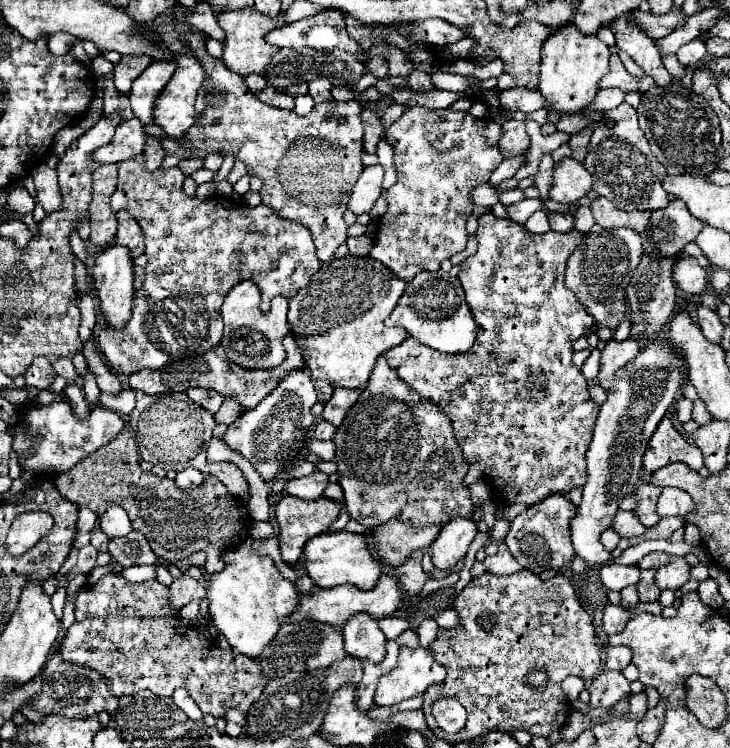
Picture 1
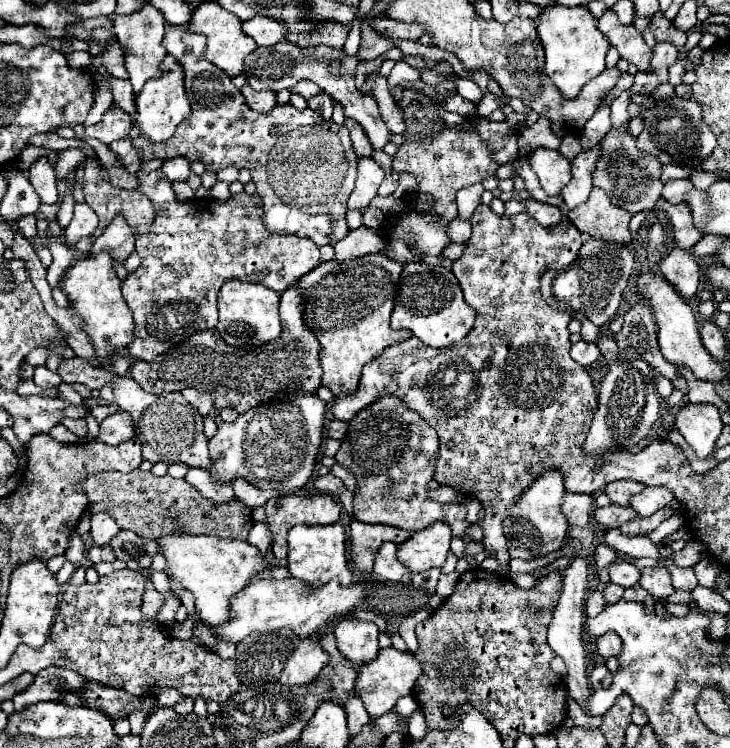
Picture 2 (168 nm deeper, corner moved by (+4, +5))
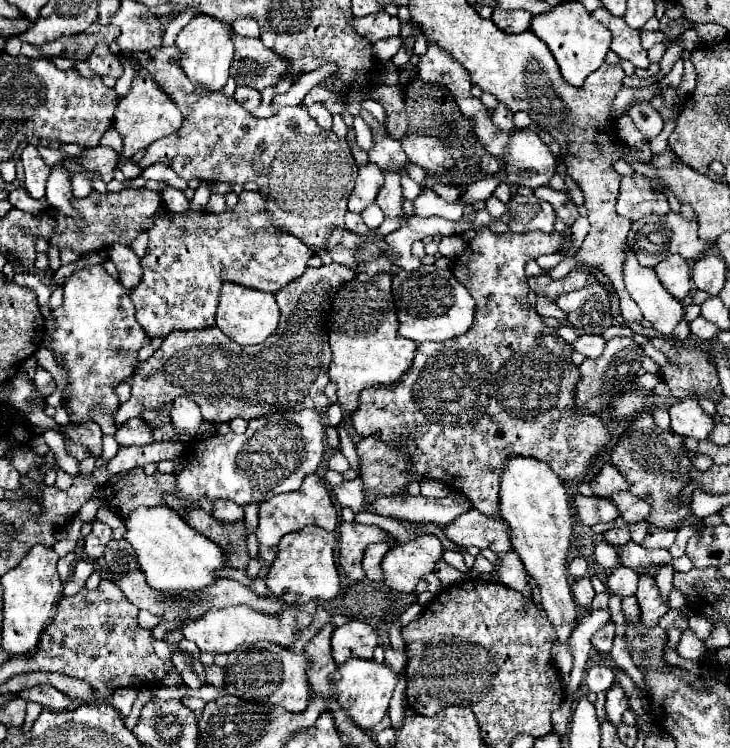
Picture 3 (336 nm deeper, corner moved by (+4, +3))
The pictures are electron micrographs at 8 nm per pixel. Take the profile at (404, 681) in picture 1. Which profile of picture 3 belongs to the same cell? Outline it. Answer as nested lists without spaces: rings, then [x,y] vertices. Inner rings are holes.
[[[350,658],[346,660],[346,664],[338,666],[338,672],[332,674],[332,680],[334,680],[334,694],[338,696],[340,708],[344,708],[360,728],[370,730],[386,716],[392,692],[400,680],[400,672],[392,670],[386,662],[380,664],[376,660]]]

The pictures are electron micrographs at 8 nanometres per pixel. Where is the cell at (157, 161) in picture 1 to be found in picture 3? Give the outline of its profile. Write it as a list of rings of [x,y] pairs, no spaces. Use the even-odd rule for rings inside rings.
[[[108,146],[88,148],[78,158],[80,158],[80,166],[84,170],[98,172],[104,182],[110,182],[114,178],[116,168],[118,168],[118,154]]]

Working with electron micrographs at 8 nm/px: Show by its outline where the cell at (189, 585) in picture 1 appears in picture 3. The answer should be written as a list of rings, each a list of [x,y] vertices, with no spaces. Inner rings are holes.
[[[140,610],[137,617],[137,624],[141,628],[152,630],[152,628],[157,626],[163,619],[163,617],[153,615],[148,610]]]

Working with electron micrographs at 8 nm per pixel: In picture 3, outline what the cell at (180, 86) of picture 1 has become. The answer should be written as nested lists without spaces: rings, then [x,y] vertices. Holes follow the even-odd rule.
[[[142,68],[142,72],[134,76],[130,92],[118,102],[116,112],[114,112],[114,128],[120,132],[124,140],[122,156],[130,158],[136,152],[144,150],[146,146],[150,146],[152,142],[174,134],[182,126],[182,120],[184,118],[182,118],[180,108],[170,100],[170,96],[166,96],[166,92],[158,88],[158,84],[154,84],[154,78],[150,76],[150,72]]]

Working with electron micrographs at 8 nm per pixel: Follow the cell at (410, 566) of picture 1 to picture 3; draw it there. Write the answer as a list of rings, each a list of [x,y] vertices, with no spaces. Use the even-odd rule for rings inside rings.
[[[386,542],[382,544],[372,544],[366,548],[364,552],[364,560],[362,560],[362,568],[366,572],[366,576],[370,580],[376,580],[376,582],[382,582],[384,580],[384,572],[382,572],[382,558],[386,556],[386,552],[390,550],[390,546]]]

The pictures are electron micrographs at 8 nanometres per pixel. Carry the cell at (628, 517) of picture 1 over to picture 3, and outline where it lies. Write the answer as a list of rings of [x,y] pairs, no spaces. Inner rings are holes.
[[[578,494],[574,498],[574,508],[578,510],[580,522],[586,526],[594,526],[598,522],[612,522],[620,516],[620,512],[618,512],[618,508],[614,508],[612,500],[604,500],[598,496],[586,498],[586,496]]]

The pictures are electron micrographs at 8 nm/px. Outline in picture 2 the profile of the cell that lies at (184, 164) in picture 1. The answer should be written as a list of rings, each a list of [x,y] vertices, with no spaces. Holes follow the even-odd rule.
[[[184,158],[164,160],[162,172],[166,174],[166,178],[168,178],[170,182],[182,182],[182,180],[186,180],[188,174],[190,174],[190,162],[186,162]]]

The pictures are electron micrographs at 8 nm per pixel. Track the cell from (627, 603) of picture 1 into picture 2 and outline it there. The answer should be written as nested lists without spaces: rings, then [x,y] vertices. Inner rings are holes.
[[[608,584],[608,586],[606,586],[606,590],[604,590],[602,594],[604,594],[604,600],[606,600],[606,604],[614,604],[614,602],[618,602],[618,600],[622,598],[622,594],[624,594],[624,588],[620,588],[618,584]]]

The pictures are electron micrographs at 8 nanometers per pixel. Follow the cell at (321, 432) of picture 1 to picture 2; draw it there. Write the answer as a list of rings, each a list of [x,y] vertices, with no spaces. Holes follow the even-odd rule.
[[[332,420],[328,424],[328,428],[326,428],[326,434],[332,436],[332,438],[336,438],[336,440],[344,440],[346,432],[348,432],[348,424],[340,422],[340,420]]]

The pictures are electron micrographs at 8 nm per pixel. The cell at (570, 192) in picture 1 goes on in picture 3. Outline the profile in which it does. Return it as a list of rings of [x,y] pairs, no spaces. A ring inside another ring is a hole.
[[[530,130],[512,134],[504,162],[508,164],[508,182],[518,186],[548,186],[548,180],[556,174],[556,160],[550,148]]]

